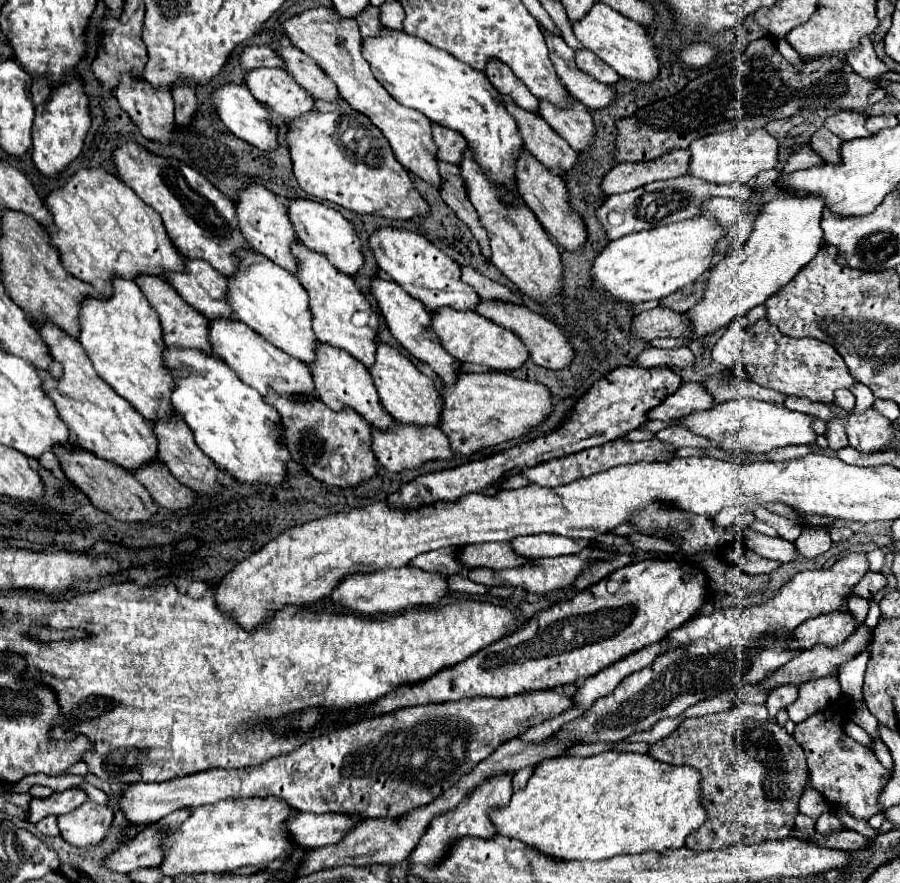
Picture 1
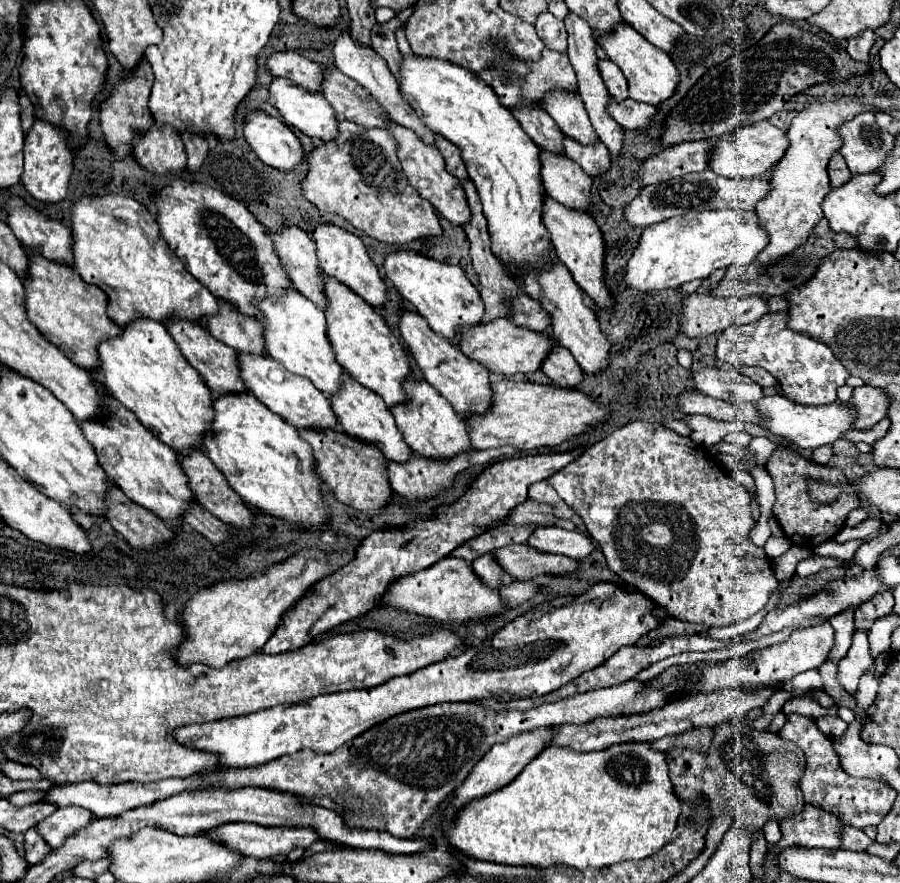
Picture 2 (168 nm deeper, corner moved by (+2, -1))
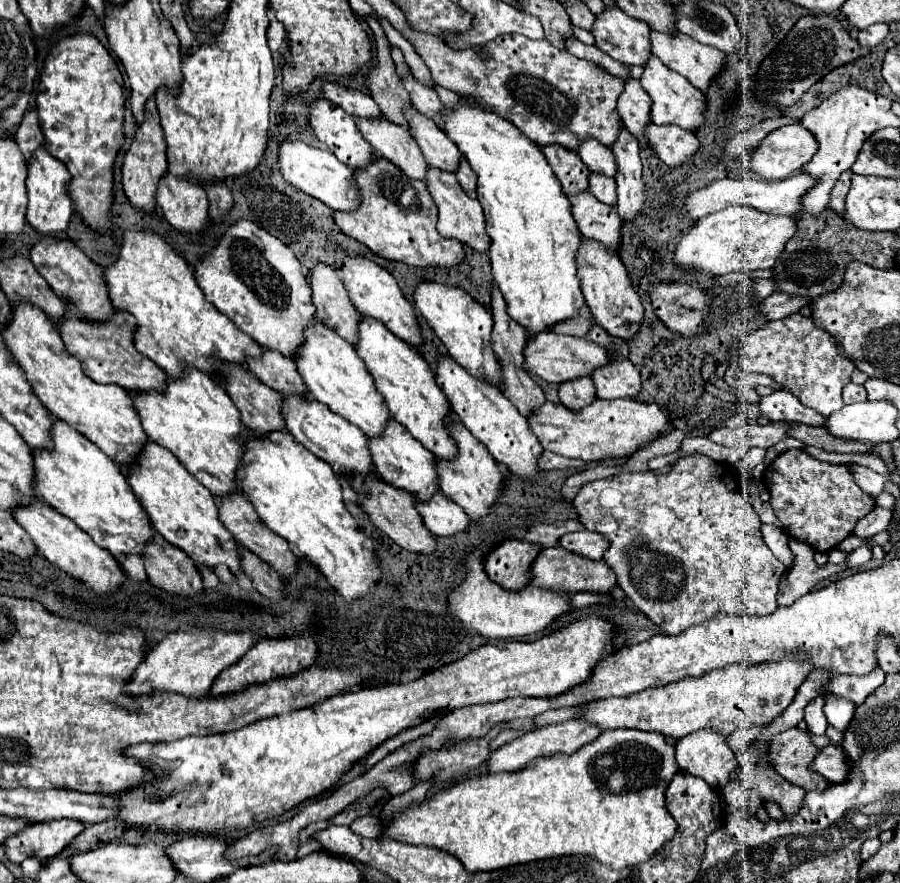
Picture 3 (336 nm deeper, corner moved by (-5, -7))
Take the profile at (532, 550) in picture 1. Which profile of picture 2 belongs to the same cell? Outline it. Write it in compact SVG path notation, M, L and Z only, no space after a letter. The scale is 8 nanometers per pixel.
M537 527L527 539L527 545L543 553L559 553L577 561L593 551L591 539L587 535L559 527Z

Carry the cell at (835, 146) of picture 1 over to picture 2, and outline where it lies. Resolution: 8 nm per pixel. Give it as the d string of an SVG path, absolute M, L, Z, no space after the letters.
M833 153L831 161L829 161L829 179L831 179L831 187L841 187L851 179L851 171L845 163L845 159L839 153Z

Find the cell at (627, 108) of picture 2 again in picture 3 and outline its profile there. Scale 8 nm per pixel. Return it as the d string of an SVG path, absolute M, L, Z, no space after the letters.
M652 123L646 131L646 137L652 143L654 155L662 159L668 167L686 165L700 147L700 141L694 133L672 125L658 127Z

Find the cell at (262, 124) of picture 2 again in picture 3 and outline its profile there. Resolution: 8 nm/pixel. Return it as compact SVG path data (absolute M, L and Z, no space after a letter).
M284 141L280 147L280 153L278 153L278 159L282 165L280 167L282 177L288 183L292 183L300 191L316 197L318 201L328 205L332 211L354 211L360 207L362 197L360 197L358 183L354 179L354 169L348 169L348 165L338 161L334 153L310 147L302 141Z

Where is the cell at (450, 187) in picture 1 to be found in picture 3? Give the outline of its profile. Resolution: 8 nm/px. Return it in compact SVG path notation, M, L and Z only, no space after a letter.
M494 287L494 293L492 293L492 305L490 305L490 311L492 311L492 317L494 317L494 331L492 331L492 345L494 345L494 353L498 355L500 363L502 363L502 373L504 373L504 383L502 383L502 393L506 399L510 399L516 409L524 415L524 417L530 417L532 411L540 405L546 403L544 399L544 393L542 389L532 381L530 373L524 371L524 347L526 347L526 329L522 325L518 325L512 317L508 317L506 313L506 303L504 303L504 297L500 295L498 287Z

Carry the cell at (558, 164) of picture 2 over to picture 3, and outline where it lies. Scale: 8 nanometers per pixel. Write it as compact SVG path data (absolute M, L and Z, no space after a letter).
M584 191L580 195L568 197L572 203L572 215L578 223L578 229L584 237L594 239L602 243L608 253L620 251L620 239L622 239L622 225L618 213L590 195L590 191Z

